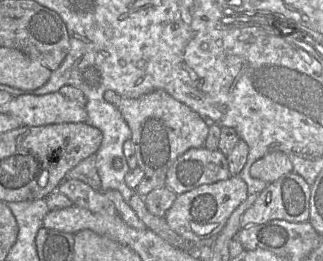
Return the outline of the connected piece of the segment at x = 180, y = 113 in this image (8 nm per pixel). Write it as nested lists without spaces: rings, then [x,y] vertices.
[[[107,90],[104,99],[121,112],[130,127],[138,167],[145,175],[165,177],[179,156],[191,148],[204,146],[209,123],[164,90],[153,90],[137,98],[126,98],[113,90]]]

